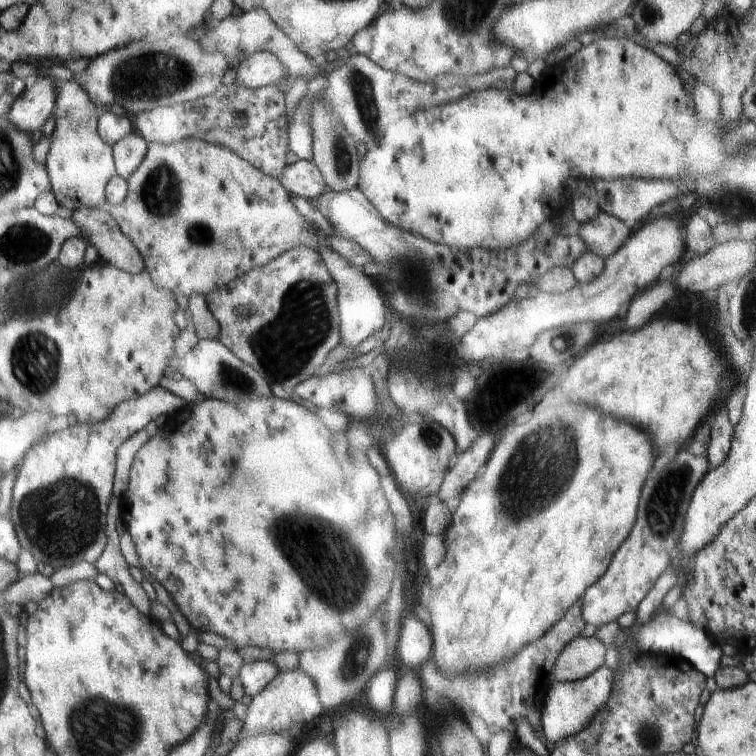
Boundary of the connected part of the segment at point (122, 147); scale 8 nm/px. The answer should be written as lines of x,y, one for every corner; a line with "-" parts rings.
132,132
112,146
115,169
125,181
144,160
147,146
148,143
141,136

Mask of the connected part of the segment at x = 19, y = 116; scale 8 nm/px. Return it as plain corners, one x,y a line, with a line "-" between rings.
43,77
30,81
26,92
14,103
12,122
26,132
42,131
55,116
58,100
55,81

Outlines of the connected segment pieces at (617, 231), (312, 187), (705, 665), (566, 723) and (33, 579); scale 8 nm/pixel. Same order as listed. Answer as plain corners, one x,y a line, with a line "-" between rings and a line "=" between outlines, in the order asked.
604,211
581,225
578,232
578,236
587,244
587,250
603,259
612,256
625,245
631,234
630,224
=
299,161
284,169
278,179
290,196
313,199
328,190
321,172
313,161
=
658,610
654,613
649,624
645,624
637,631
637,643
639,652
656,655
658,653
680,655
687,658
704,676
711,677
722,660
721,645
704,630
694,626
691,621
682,620
670,615
670,612
=
604,664
586,678
573,682
555,681
542,696
544,701
540,722
545,738
552,744
556,744
586,729
607,706
608,698
611,698
612,680
614,680
614,674
=
39,572
34,575
23,575
7,590
5,602
7,605
20,604
22,607
28,602
40,604
55,588
52,577
43,576

